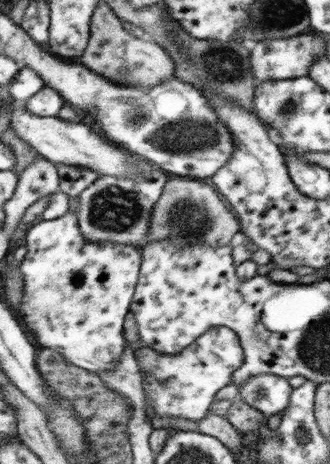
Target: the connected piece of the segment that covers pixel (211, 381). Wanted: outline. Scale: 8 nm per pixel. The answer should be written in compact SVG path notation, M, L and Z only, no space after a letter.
M228 327L208 329L191 345L179 354L159 354L148 347L135 351L135 359L140 364L139 370L146 370L143 377L143 388L147 405L154 408L155 415L160 417L178 417L200 421L206 417L214 401L214 395L232 383L232 373L242 366L244 358L242 347L236 333Z

